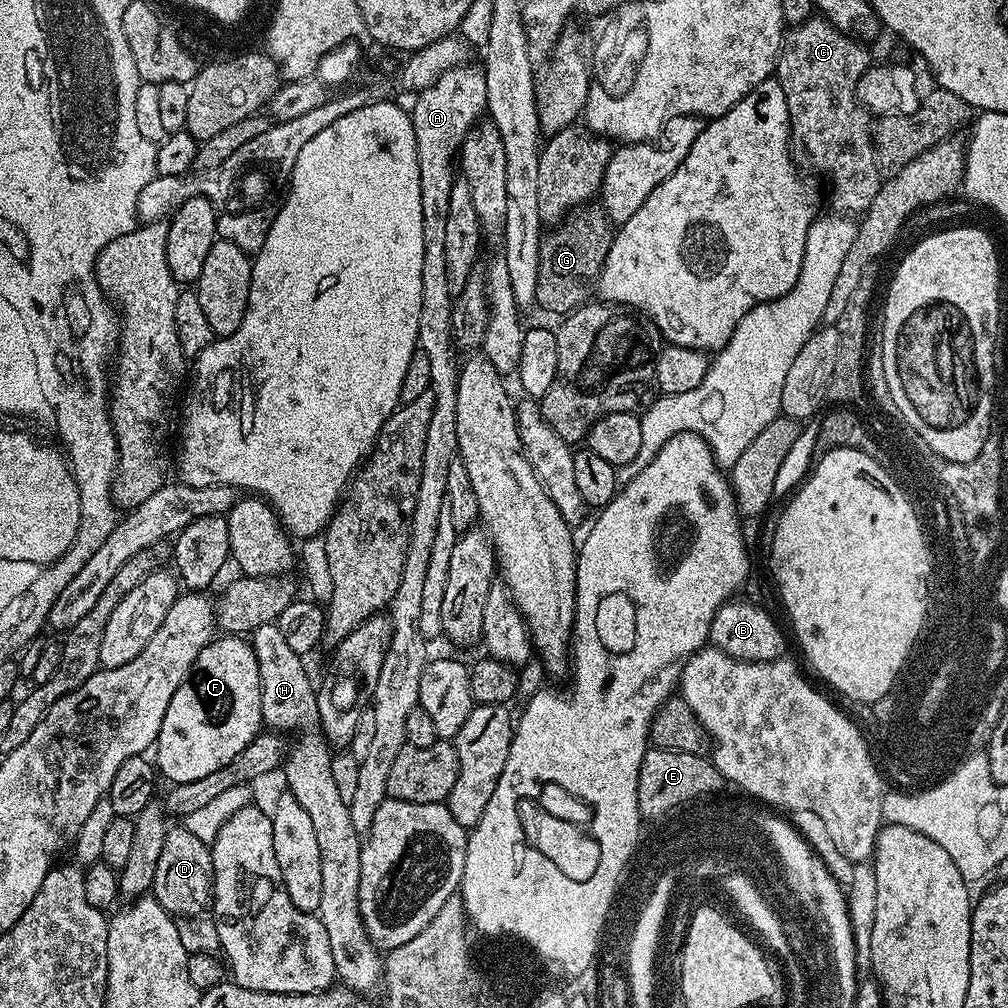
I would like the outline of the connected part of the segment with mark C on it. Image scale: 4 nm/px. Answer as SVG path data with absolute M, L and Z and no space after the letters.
M814 14L806 22L791 25L785 31L780 55L776 58L774 79L782 86L782 94L786 94L793 161L800 166L813 164L818 171L828 175L832 183L832 204L836 207L833 209L840 214L863 214L870 202L874 202L882 183L882 164L873 143L874 120L856 96L858 78L862 78L870 66L868 52L863 47L867 48L857 37L843 28L836 28L823 16Z

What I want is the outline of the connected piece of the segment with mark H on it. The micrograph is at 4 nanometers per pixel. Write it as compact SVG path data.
M279 623L258 626L250 634L250 643L254 656L258 658L258 674L260 675L260 693L262 694L262 721L269 729L281 734L300 732L296 745L287 749L282 761L282 773L287 791L298 798L298 804L306 814L310 814L310 822L314 826L314 835L318 841L318 854L322 857L322 902L318 913L322 926L326 926L326 934L330 938L330 954L334 954L336 974L343 987L353 989L361 994L369 994L379 989L384 975L384 962L381 949L366 934L362 914L358 906L358 878L360 877L360 845L362 833L354 830L354 821L350 819L348 804L342 802L338 785L334 782L332 769L333 749L330 747L324 731L320 729L318 718L318 702L316 701L317 685L312 684L308 677L305 657L294 654L293 648L286 643L286 634L282 634Z

